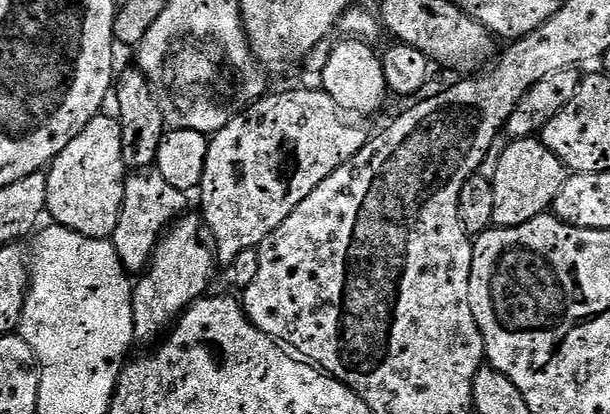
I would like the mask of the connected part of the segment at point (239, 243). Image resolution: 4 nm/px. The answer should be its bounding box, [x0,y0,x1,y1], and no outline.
[200,88,368,267]

